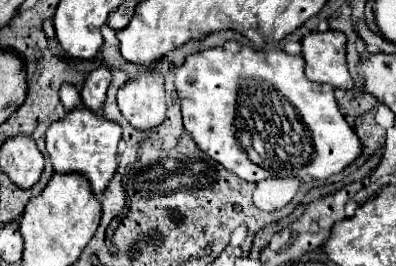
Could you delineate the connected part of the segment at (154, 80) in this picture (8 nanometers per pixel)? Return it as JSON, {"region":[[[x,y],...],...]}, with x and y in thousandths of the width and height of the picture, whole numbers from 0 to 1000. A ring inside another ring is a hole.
{"region":[[[359,263],[298,338],[298,406],[354,489],[399,474],[419,436],[414,286],[399,263]]]}

